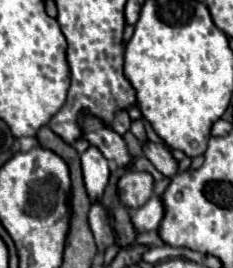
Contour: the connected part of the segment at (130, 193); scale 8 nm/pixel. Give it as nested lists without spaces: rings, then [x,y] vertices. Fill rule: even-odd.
[[[126,172],[118,182],[120,202],[128,210],[140,208],[152,196],[154,180],[148,172]]]

